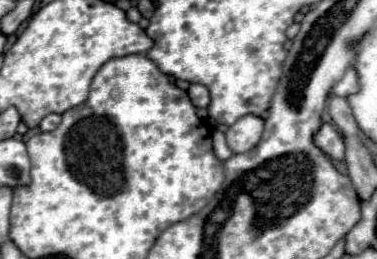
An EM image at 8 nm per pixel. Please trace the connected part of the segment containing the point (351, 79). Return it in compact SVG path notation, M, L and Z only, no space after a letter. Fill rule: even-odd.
M350 66L344 74L344 78L332 88L332 94L340 96L340 98L348 98L350 94L358 92L358 74L354 72L354 66Z

